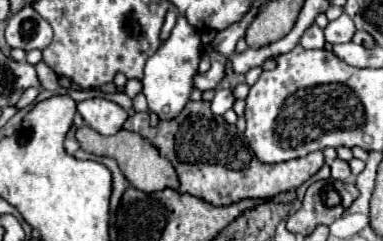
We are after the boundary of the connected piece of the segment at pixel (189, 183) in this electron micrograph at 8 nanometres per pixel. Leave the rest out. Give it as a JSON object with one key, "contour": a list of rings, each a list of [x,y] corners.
{"contour":[[[189,101],[177,117],[163,119],[157,127],[149,125],[149,113],[135,113],[125,121],[123,129],[139,133],[157,147],[161,157],[171,161],[179,175],[179,193],[195,195],[211,205],[231,205],[241,199],[273,199],[283,191],[293,191],[303,185],[325,163],[321,151],[275,165],[261,163],[243,133],[235,125],[225,123],[223,117],[213,115],[207,101]]]}

